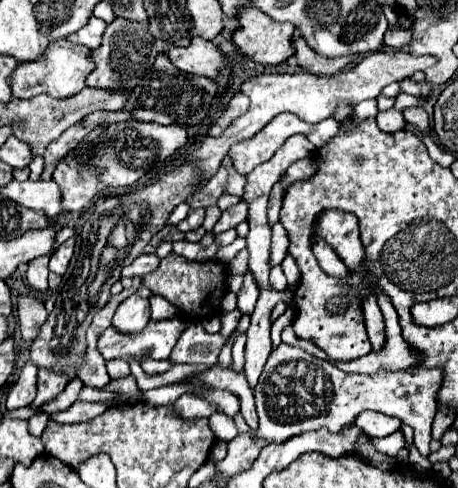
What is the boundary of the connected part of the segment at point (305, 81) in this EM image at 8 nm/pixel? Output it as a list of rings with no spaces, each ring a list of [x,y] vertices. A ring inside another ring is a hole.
[[[377,51],[377,53],[371,53],[369,57],[365,57],[353,69],[341,71],[341,73],[331,75],[331,77],[317,77],[317,75],[311,75],[307,71],[301,71],[301,73],[295,73],[295,75],[263,73],[263,75],[249,77],[241,85],[241,93],[245,93],[251,99],[249,111],[245,111],[241,117],[237,117],[219,137],[209,137],[209,135],[203,137],[201,145],[195,151],[191,151],[185,157],[183,163],[197,163],[197,181],[205,183],[205,181],[209,181],[209,177],[213,173],[217,173],[217,169],[219,169],[223,157],[227,155],[227,151],[231,149],[231,145],[245,141],[245,139],[251,139],[275,115],[289,111],[305,123],[319,123],[327,117],[333,117],[337,105],[343,105],[347,101],[353,101],[353,105],[357,105],[365,99],[375,99],[385,85],[389,85],[393,81],[399,83],[405,77],[411,77],[415,71],[425,71],[427,67],[431,67],[435,63],[437,63],[437,59],[429,57],[429,55],[413,57],[405,51]]]

